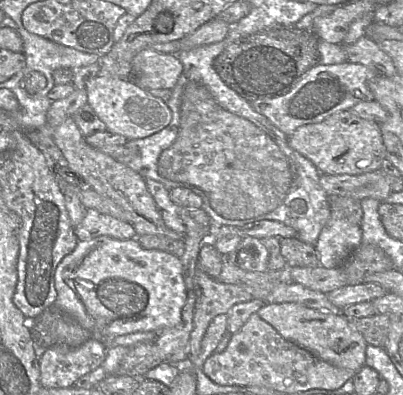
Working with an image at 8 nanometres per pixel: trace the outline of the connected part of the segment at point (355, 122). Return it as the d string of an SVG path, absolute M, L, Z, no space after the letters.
M351 110L338 111L320 123L300 126L288 137L288 144L311 160L322 174L369 173L380 170L386 159L380 124L362 119Z

